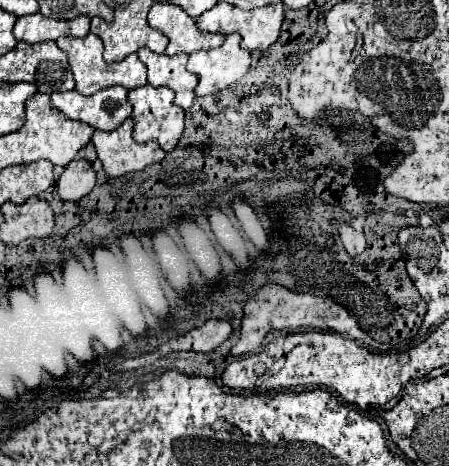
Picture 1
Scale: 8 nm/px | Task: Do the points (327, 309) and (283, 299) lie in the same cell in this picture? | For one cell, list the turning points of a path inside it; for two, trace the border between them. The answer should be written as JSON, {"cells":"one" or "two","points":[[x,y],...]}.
{"cells":"one","points":[[305,302]]}

